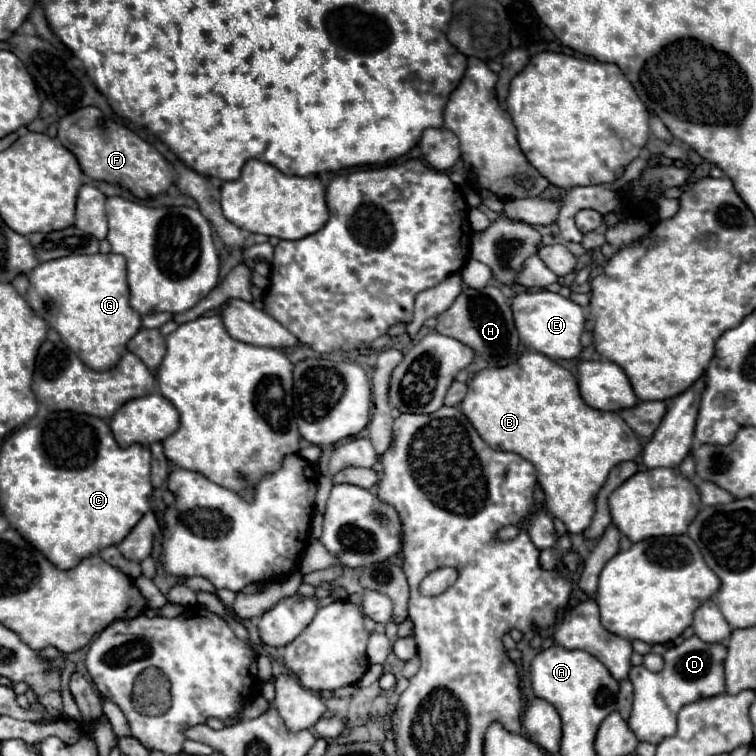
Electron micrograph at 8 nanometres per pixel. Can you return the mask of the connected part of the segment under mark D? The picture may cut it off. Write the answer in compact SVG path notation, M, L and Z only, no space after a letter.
M690 636L680 646L672 646L664 652L664 668L660 672L634 666L630 670L630 680L634 684L634 706L628 724L638 740L658 744L662 738L676 732L676 714L682 706L700 698L722 694L726 690L724 660L724 644L706 644L704 640L698 640L698 636Z

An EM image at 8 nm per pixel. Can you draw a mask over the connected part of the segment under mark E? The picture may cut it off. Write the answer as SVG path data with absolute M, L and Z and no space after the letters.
M538 290L538 292L522 292L510 300L510 308L514 314L514 324L520 336L520 342L536 352L546 354L548 358L576 358L582 352L580 334L584 330L586 318L584 310L574 304L570 298L564 298L556 292Z

